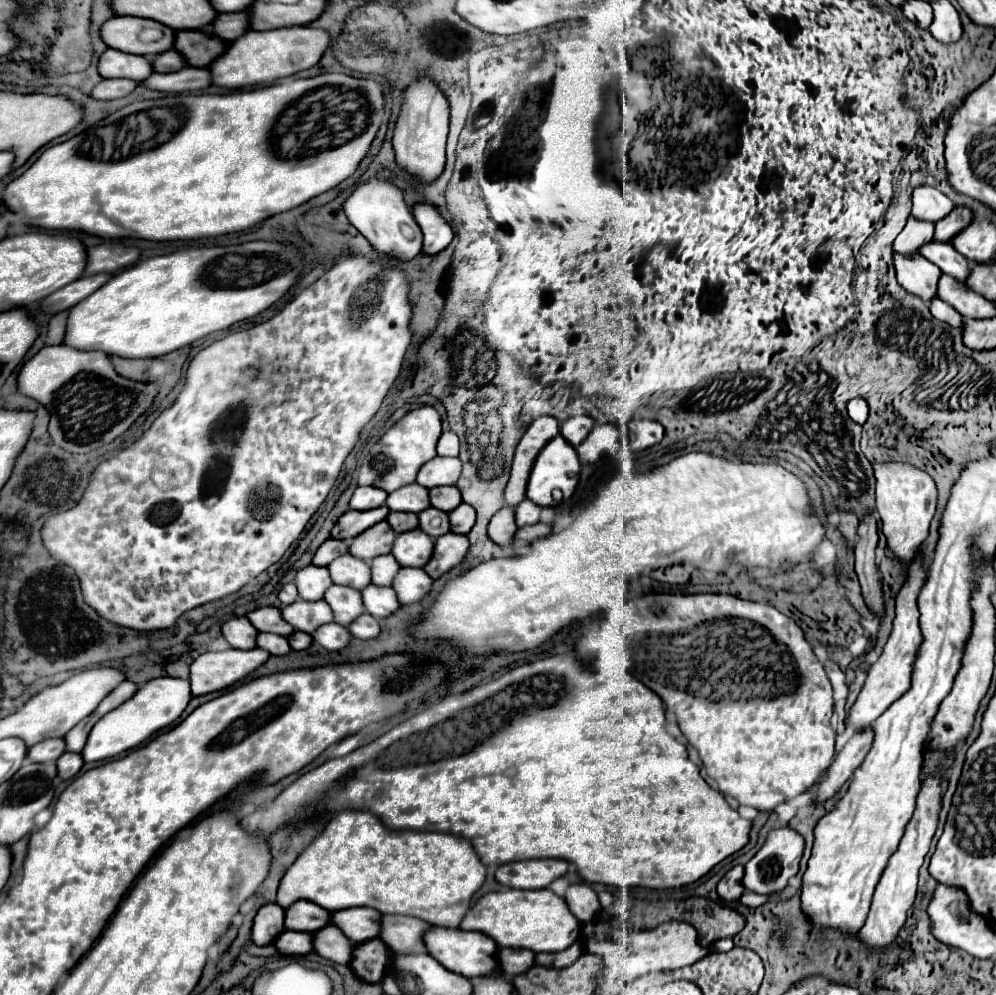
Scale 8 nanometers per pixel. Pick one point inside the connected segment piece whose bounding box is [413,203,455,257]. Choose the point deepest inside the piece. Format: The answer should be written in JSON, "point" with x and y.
{"point":[438,234]}

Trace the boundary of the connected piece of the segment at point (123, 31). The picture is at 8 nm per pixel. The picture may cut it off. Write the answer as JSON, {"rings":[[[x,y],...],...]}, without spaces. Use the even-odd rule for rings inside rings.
{"rings":[[[119,15],[109,19],[109,23],[101,27],[101,37],[113,49],[145,55],[145,57],[153,57],[159,55],[161,51],[169,51],[173,49],[175,43],[175,31],[171,27],[165,27],[163,23],[157,23],[153,19],[129,17],[129,15]],[[143,29],[159,29],[163,35],[157,41],[141,41],[139,35]]]}

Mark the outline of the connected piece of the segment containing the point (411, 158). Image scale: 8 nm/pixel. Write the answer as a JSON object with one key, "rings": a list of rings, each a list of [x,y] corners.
{"rings":[[[419,79],[405,89],[401,115],[393,135],[395,161],[399,167],[403,167],[421,183],[433,183],[443,173],[447,123],[449,123],[447,99],[431,79]]]}

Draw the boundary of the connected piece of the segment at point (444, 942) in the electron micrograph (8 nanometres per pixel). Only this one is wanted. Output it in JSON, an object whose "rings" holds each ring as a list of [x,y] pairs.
{"rings":[[[431,927],[425,933],[425,945],[429,955],[433,955],[443,967],[449,971],[475,979],[481,975],[501,975],[501,967],[497,963],[497,943],[477,931],[463,931],[463,929],[441,929]]]}

